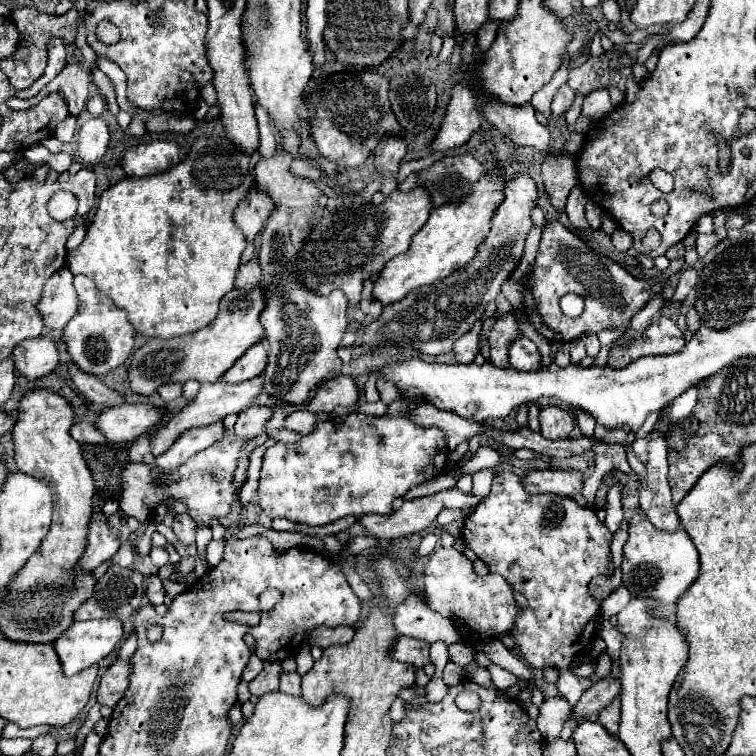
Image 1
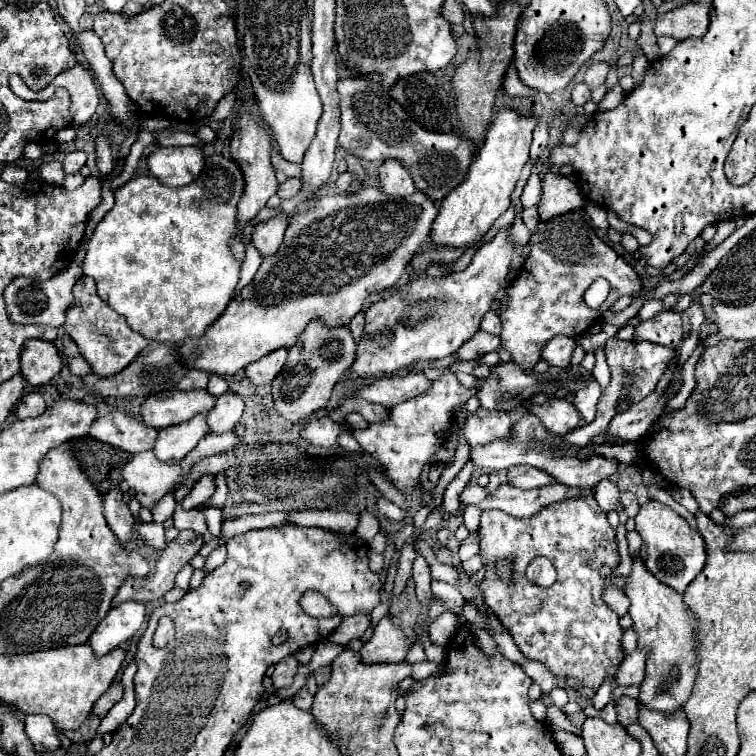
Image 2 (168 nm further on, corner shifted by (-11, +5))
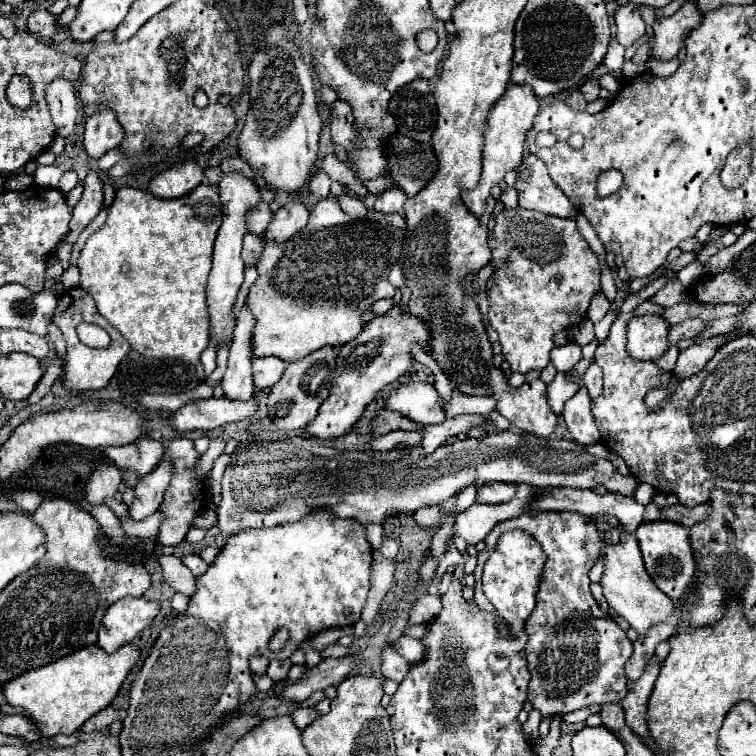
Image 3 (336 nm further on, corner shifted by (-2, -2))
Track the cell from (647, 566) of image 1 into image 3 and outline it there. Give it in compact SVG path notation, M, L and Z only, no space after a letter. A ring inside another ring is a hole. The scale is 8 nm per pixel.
M651 521L651 523L641 523L639 529L635 531L635 537L639 541L639 549L643 553L643 563L649 577L667 597L679 603L685 597L695 577L695 555L687 529L673 521Z

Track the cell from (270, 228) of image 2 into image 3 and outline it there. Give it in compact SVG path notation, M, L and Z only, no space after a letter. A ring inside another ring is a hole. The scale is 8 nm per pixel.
M261 203L259 207L251 209L251 213L247 215L247 231L251 235L259 235L263 237L265 231L267 231L267 225L271 223L271 209L269 209L269 203Z

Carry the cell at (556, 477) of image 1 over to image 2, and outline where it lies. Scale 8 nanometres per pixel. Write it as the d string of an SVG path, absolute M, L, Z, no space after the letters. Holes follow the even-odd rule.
M512 466L506 472L506 482L522 490L532 490L532 488L554 484L554 478L550 478L546 472L532 468L532 466Z

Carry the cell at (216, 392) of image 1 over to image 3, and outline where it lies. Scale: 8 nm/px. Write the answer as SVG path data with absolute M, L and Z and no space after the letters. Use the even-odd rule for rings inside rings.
M163 455L157 467L151 473L143 475L139 485L135 487L135 499L129 509L131 519L143 521L145 517L149 517L159 509L171 477L173 477L173 463L167 455Z

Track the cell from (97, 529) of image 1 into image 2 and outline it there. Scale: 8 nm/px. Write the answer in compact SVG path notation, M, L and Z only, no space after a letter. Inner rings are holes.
M112 486L102 496L102 504L104 504L104 518L110 530L122 544L128 542L134 534L134 516L128 510L128 504L124 502L124 492L120 490L120 486Z

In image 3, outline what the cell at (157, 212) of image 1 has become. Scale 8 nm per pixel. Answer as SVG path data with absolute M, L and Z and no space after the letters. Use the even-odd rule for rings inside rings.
M201 183L179 199L159 199L143 189L119 187L115 201L107 209L105 225L87 239L79 257L81 287L93 295L99 313L121 331L129 345L145 357L177 357L187 361L195 367L201 381L205 379L205 372L200 356L209 341L205 285L211 271L213 241L221 221L223 205L219 201L219 189L211 185Z

